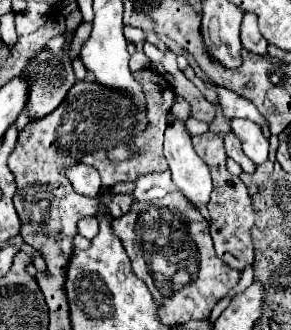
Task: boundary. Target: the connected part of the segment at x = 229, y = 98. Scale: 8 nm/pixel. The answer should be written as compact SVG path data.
M215 85L215 91L217 91L217 97L219 97L219 105L221 105L221 109L223 109L223 115L225 115L227 119L229 119L229 117L251 119L251 121L259 123L259 125L263 127L263 131L265 131L265 137L269 137L269 129L267 129L265 119L259 115L257 107L255 107L249 99L237 95L235 91L231 91L231 89L223 87L223 85Z

